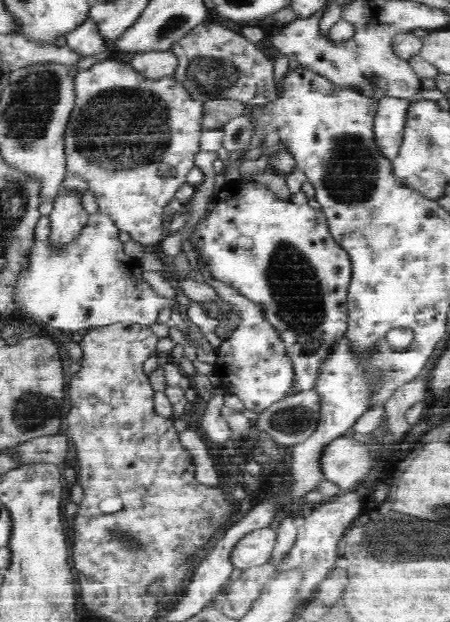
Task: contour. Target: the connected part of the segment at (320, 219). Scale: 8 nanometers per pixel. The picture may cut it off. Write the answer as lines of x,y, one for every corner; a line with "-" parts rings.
244,180
222,187
222,190
222,194
216,196
216,205
210,215
190,237
191,243
199,242
203,246
215,278
227,282
240,295
260,303
269,322
279,330
294,372
284,397
313,389
323,375
327,359
348,330
347,299
353,277
351,254
335,240
323,209
296,204
291,199
279,199
266,187

